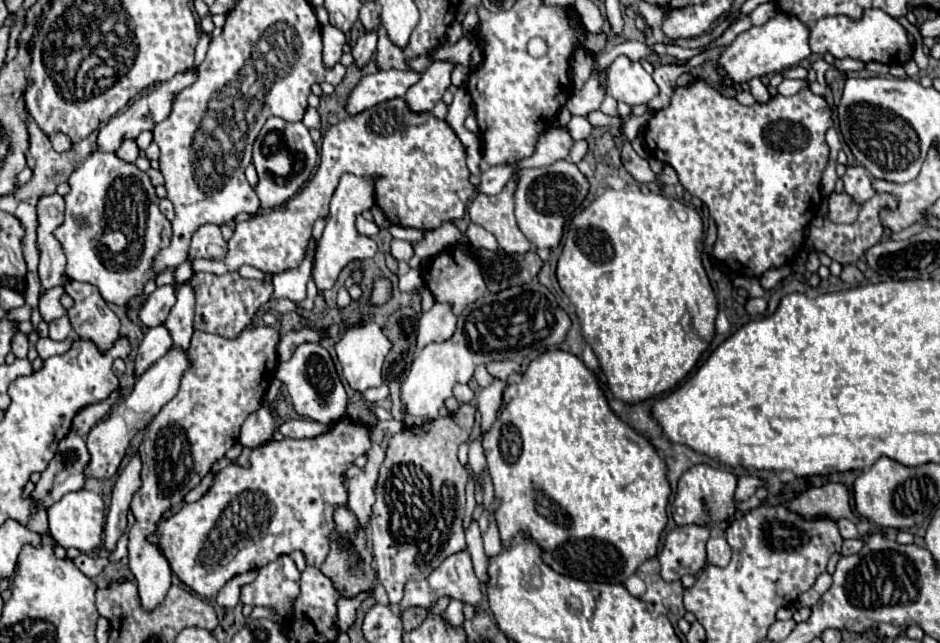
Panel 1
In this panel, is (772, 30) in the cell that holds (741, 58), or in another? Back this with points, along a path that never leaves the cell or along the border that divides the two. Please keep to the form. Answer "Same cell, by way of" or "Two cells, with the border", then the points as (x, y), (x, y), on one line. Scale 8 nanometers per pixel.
Same cell, by way of (753, 44)

